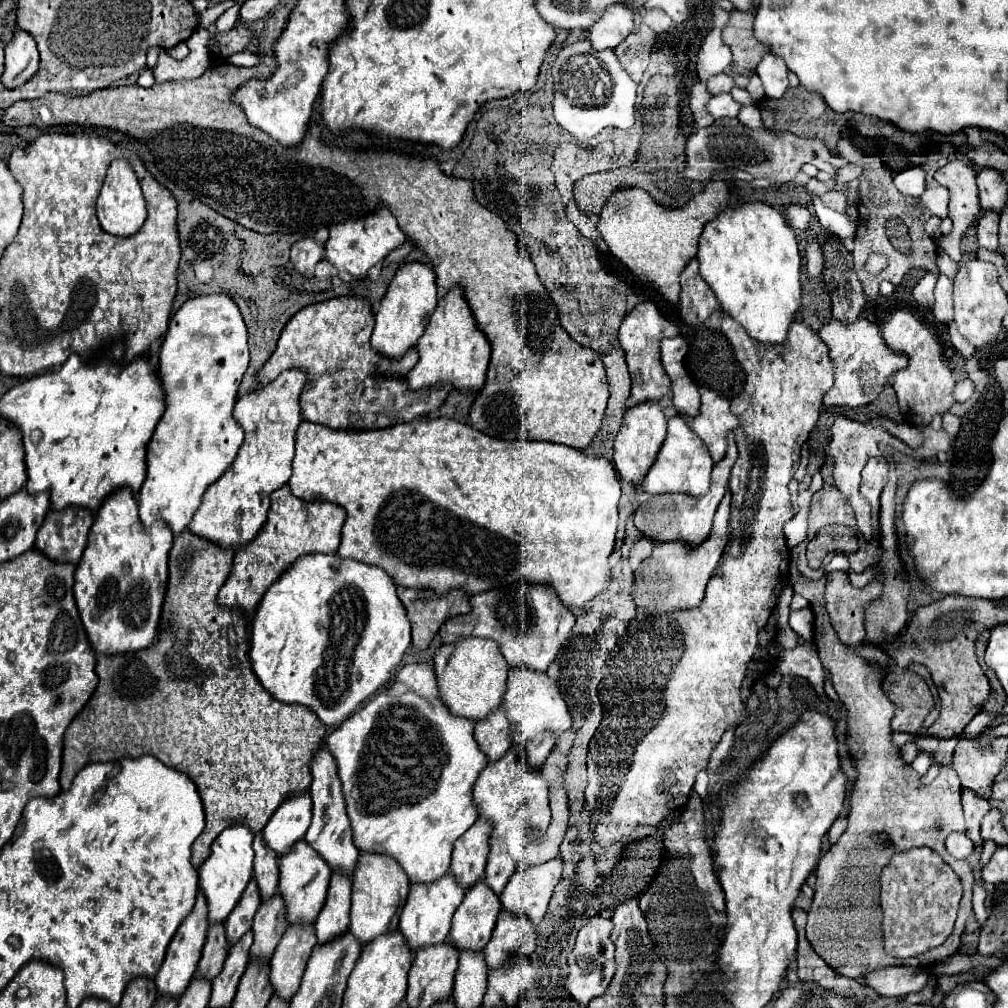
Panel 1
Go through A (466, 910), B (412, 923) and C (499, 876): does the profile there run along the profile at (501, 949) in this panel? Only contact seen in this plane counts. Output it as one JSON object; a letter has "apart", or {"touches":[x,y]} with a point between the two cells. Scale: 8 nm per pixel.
{"A":{"touches":[492,929]},"B":"apart","C":"apart"}

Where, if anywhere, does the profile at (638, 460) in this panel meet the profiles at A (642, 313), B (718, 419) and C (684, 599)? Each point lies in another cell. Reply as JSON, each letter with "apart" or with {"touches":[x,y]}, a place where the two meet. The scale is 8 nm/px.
{"A":{"touches":[642,402]},"B":"apart","C":"apart"}

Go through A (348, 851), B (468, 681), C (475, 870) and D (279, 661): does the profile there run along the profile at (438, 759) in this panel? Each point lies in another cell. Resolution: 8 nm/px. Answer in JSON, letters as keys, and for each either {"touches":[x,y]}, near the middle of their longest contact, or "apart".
{"A":{"touches":[342,793]},"B":{"touches":[444,702]},"C":{"touches":[456,840]},"D":{"touches":[375,694]}}

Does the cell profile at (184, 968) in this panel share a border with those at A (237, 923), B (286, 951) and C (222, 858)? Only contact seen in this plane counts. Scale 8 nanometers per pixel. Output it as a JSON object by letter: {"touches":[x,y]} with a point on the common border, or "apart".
{"A":"apart","B":"apart","C":{"touches":[207,904]}}

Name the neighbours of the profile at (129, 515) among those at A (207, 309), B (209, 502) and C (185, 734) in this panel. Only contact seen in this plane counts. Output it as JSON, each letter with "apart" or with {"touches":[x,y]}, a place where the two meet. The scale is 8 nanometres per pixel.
{"A":{"touches":[153,520]},"B":"apart","C":{"touches":[159,614]}}

